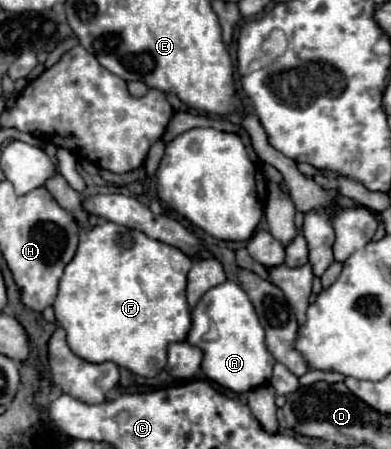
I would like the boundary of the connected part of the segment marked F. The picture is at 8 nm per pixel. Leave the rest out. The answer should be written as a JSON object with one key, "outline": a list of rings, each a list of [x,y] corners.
{"outline":[[[101,223],[97,227],[93,227],[85,241],[79,243],[77,247],[77,253],[75,253],[75,259],[65,267],[65,273],[59,281],[59,293],[57,293],[57,323],[65,329],[67,333],[67,343],[71,347],[71,351],[75,351],[75,355],[79,355],[81,359],[87,359],[91,363],[103,363],[103,361],[113,361],[117,363],[119,367],[125,367],[141,377],[155,377],[167,363],[167,345],[171,341],[185,341],[187,335],[189,335],[189,329],[191,329],[191,311],[189,311],[189,305],[187,305],[187,297],[185,297],[185,287],[187,287],[187,273],[191,269],[193,261],[191,257],[187,257],[183,251],[179,251],[177,247],[171,247],[167,243],[161,243],[161,241],[155,241],[151,237],[147,237],[143,231],[135,231],[135,229],[129,229],[129,227],[123,227],[123,225],[117,225],[117,223]]]}

